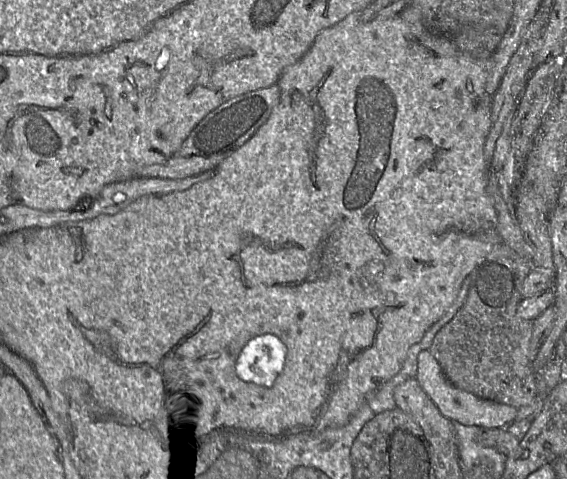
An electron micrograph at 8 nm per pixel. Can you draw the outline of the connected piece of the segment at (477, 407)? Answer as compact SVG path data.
M429 350L421 351L418 355L418 370L415 378L441 414L451 421L490 429L504 428L515 421L518 408L481 398L456 387L447 379L439 362Z

